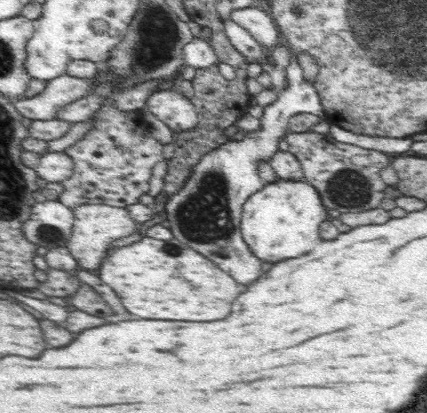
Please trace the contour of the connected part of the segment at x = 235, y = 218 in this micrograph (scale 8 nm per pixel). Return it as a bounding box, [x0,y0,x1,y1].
[165,54,325,286]

